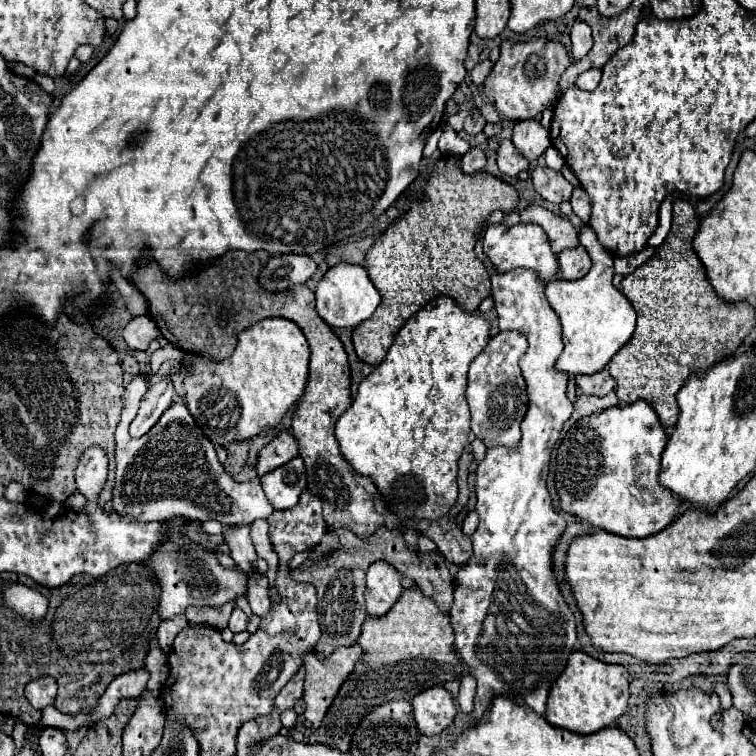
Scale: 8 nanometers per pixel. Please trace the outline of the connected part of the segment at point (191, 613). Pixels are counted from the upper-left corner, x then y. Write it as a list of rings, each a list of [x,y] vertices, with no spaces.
[[[226,603],[222,607],[188,607],[186,609],[186,619],[196,625],[212,625],[216,629],[226,629],[228,619],[232,613],[234,605]]]

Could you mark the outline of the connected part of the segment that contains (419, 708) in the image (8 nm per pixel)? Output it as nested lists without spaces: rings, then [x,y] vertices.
[[[432,687],[422,691],[412,699],[416,727],[422,735],[442,733],[456,715],[456,705],[452,695],[444,687]]]

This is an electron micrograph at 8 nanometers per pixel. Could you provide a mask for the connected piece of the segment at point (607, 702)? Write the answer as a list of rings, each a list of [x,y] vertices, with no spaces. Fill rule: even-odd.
[[[574,651],[566,663],[566,669],[560,673],[556,683],[550,687],[546,721],[554,727],[568,729],[574,733],[596,733],[604,727],[616,723],[616,719],[628,707],[628,671],[622,665],[602,663],[586,653]]]

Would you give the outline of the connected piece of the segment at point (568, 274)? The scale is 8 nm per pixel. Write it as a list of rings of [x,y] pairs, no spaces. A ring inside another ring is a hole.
[[[582,245],[564,249],[558,255],[558,261],[560,261],[560,271],[562,271],[564,279],[582,279],[590,271],[590,265],[592,265],[592,261]]]

